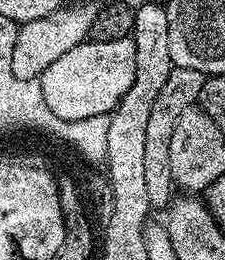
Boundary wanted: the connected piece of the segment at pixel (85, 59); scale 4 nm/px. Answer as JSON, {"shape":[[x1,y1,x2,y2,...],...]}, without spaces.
{"shape":[[132,36,125,39,86,40,73,47,68,54,61,55,39,78,42,95,51,114,62,121,84,121,87,118,101,117,114,112,129,87,136,78,136,43]]}

